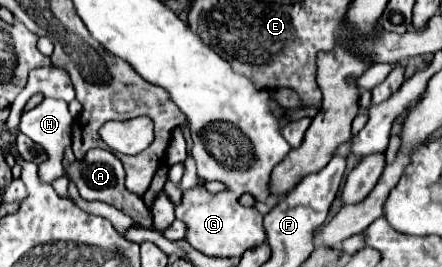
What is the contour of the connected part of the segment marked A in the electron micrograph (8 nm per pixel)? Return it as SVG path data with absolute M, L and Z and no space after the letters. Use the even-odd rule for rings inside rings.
M89 150L87 156L83 160L75 160L69 168L67 168L67 176L71 176L71 180L77 184L79 188L79 194L85 198L85 200L101 200L101 202L107 202L111 206L115 206L117 210L121 210L123 214L127 214L133 224L141 226L141 228L153 228L153 216L151 216L151 210L145 206L145 202L127 192L125 188L125 170L123 170L123 164L121 160L111 152L111 150Z

